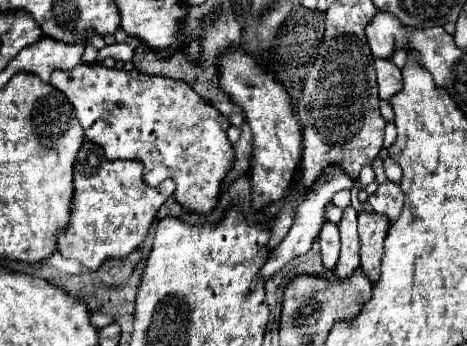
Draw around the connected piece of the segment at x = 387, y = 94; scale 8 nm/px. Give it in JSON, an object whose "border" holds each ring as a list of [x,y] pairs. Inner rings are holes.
{"border":[[[376,59],[376,73],[378,73],[380,99],[390,101],[396,93],[402,91],[402,73],[392,61]]]}

